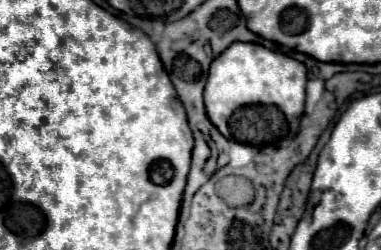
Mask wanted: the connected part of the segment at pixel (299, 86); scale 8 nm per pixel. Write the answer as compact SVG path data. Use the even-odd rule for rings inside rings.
M258 43L230 45L210 65L210 75L204 89L204 105L208 119L226 137L252 147L280 145L298 133L300 117L306 99L306 67L282 53L266 49ZM274 105L278 109L260 109Z

